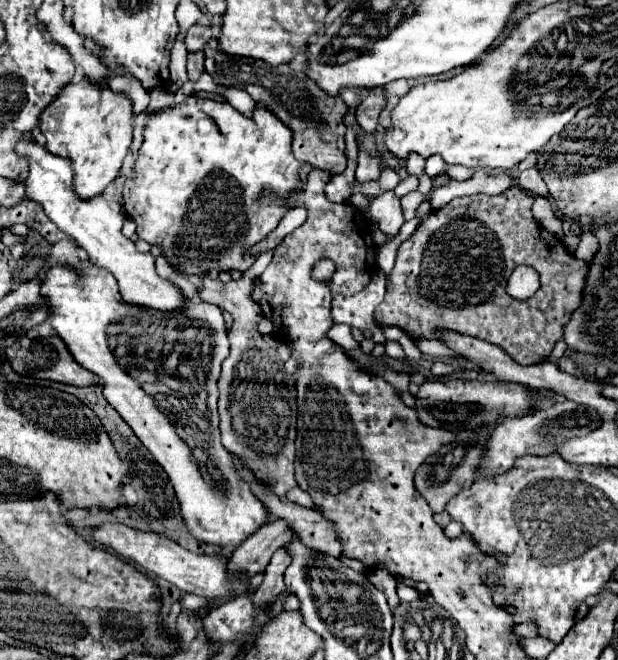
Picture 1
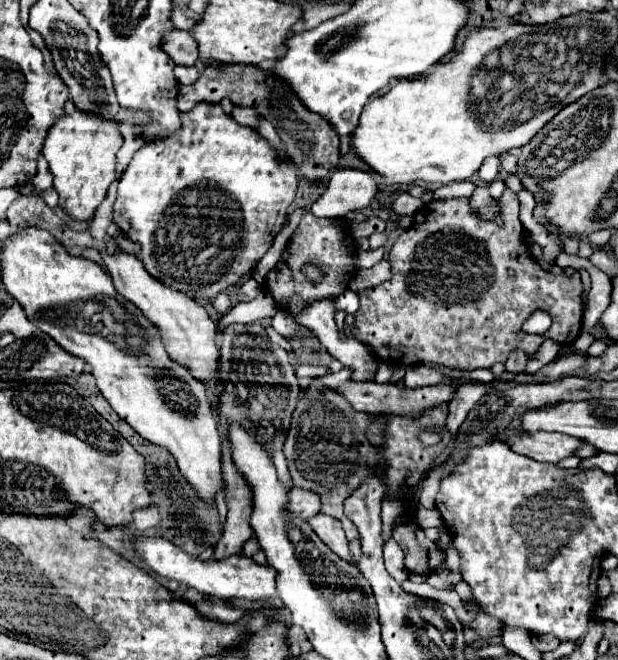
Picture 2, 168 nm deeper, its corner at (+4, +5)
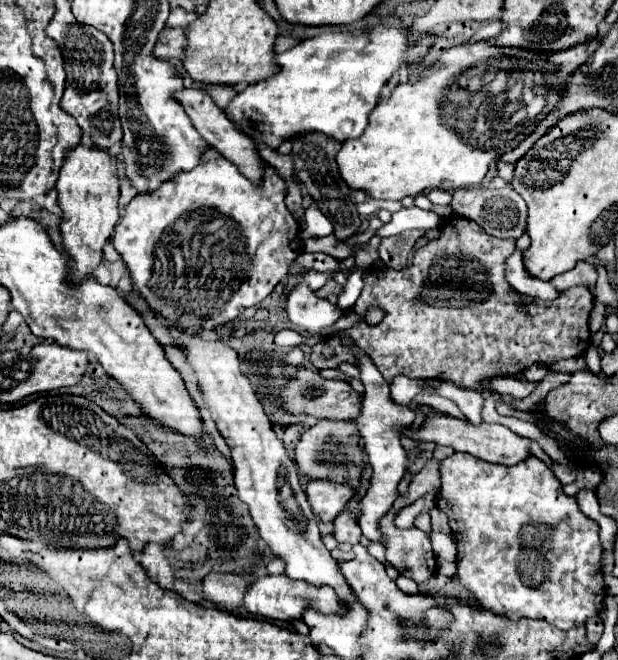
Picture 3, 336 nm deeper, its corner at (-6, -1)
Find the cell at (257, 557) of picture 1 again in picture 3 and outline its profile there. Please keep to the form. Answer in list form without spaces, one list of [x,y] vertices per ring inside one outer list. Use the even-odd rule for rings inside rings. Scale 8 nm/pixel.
[[[308,480],[306,484],[308,502],[322,522],[332,522],[356,494],[358,492],[352,486],[326,480]]]

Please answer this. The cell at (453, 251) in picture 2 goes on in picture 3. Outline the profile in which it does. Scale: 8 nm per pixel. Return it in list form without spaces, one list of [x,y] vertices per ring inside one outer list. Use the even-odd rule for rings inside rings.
[[[448,216],[442,224],[442,236],[432,240],[428,246],[418,248],[414,256],[414,264],[404,270],[392,270],[386,266],[372,266],[364,274],[364,290],[354,304],[354,312],[364,316],[368,306],[380,306],[386,310],[384,320],[380,326],[368,326],[364,318],[340,332],[338,336],[330,336],[324,342],[312,346],[310,364],[316,370],[324,368],[338,368],[340,364],[358,364],[358,356],[350,348],[340,342],[340,336],[348,336],[354,346],[360,348],[366,356],[370,356],[372,364],[380,370],[380,374],[392,384],[396,376],[408,376],[416,380],[448,380],[456,386],[464,388],[478,388],[482,378],[494,376],[516,376],[522,374],[532,364],[550,366],[558,360],[584,356],[590,346],[590,330],[588,330],[588,316],[592,310],[592,294],[588,288],[578,286],[570,288],[554,300],[554,306],[538,306],[526,304],[524,308],[518,306],[520,294],[510,288],[504,278],[504,262],[514,252],[514,240],[502,240],[486,234],[482,226],[476,222],[462,218],[462,216]],[[322,346],[330,346],[336,350],[336,356],[326,360],[322,358]]]

